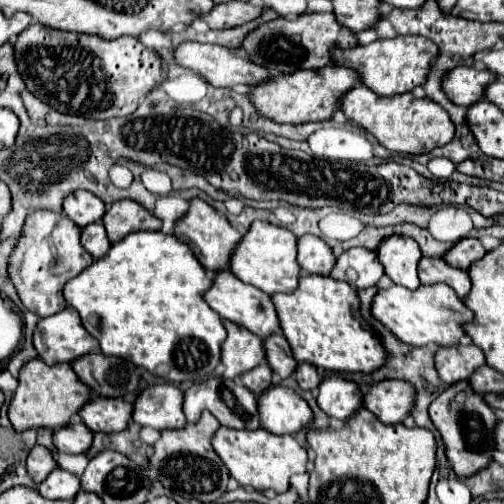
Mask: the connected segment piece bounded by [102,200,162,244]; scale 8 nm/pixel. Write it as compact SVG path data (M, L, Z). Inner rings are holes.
M118 200L118 202L114 202L106 210L106 214L102 218L102 224L104 224L112 244L120 242L130 232L160 230L160 226L162 226L162 222L156 216L152 216L146 208L142 208L134 200Z

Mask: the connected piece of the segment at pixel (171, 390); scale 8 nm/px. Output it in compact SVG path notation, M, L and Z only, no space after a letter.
M172 384L148 386L134 402L134 422L156 430L184 428L186 416L182 410L184 392Z

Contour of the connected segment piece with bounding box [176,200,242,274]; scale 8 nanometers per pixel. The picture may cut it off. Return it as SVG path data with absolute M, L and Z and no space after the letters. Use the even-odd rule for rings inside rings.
M192 200L190 202L190 208L188 208L186 216L182 220L178 220L178 224L176 224L176 236L178 234L184 242L190 244L190 248L194 250L200 264L206 270L210 270L212 274L222 272L222 270L230 270L230 258L232 258L236 246L242 240L240 232L234 230L222 214L218 214L210 204L202 202L202 200Z

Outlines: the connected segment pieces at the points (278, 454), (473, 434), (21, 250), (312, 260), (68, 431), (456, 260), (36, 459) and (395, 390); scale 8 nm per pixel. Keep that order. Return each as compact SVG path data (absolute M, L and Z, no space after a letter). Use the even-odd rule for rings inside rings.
M220 428L212 438L212 446L216 454L222 458L230 476L236 478L242 486L252 486L256 490L274 490L276 494L290 490L290 478L294 474L306 472L308 454L306 448L300 446L294 436L276 436L264 428L258 430L234 430Z
M456 382L450 388L446 388L430 404L430 418L436 424L438 432L442 434L442 440L446 444L446 456L448 456L456 476L474 476L476 472L484 470L492 462L492 450L496 448L494 430L496 430L498 418L494 414L494 408L490 408L484 402L484 398L472 390L472 386L468 382ZM462 390L468 392L466 406L458 406L454 402L454 396Z
M38 210L26 220L26 228L10 256L10 278L22 304L40 318L52 316L66 308L62 296L64 284L88 268L94 258L80 246L80 228L68 220L66 214Z
M306 234L298 238L298 264L308 274L328 276L336 264L336 256L322 238Z
M76 416L72 422L60 430L54 432L54 444L60 452L66 454L86 454L86 450L92 446L94 434L82 424L82 420Z
M464 238L450 252L446 252L444 260L448 264L452 264L454 268L468 270L472 266L472 262L480 260L484 254L486 254L486 248L482 246L482 242L478 238Z
M34 446L28 460L26 460L26 470L30 472L30 478L40 484L46 480L46 476L56 468L56 460L52 452L46 446Z
M384 380L370 386L370 392L364 396L364 406L370 412L374 412L384 424L402 424L402 420L410 416L414 410L414 402L416 402L414 398L416 398L416 388L412 384L398 380Z

